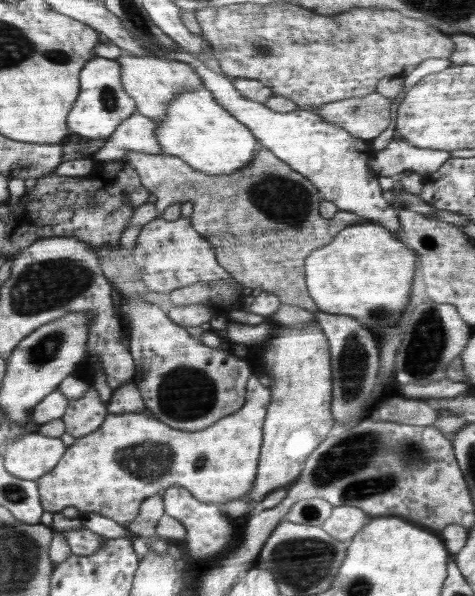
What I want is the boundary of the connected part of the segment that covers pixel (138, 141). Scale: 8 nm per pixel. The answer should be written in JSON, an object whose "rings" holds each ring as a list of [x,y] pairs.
{"rings":[[[140,113],[124,119],[109,135],[106,144],[92,155],[94,162],[108,163],[110,160],[126,160],[128,150],[147,154],[161,153],[156,140],[156,122]]]}

